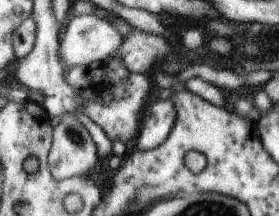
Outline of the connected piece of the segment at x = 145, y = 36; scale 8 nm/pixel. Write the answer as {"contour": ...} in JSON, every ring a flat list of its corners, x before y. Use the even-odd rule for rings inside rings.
{"contour":[[134,27,123,36,118,56,122,56,129,72,146,73,171,51,171,43,164,36,149,34]]}

